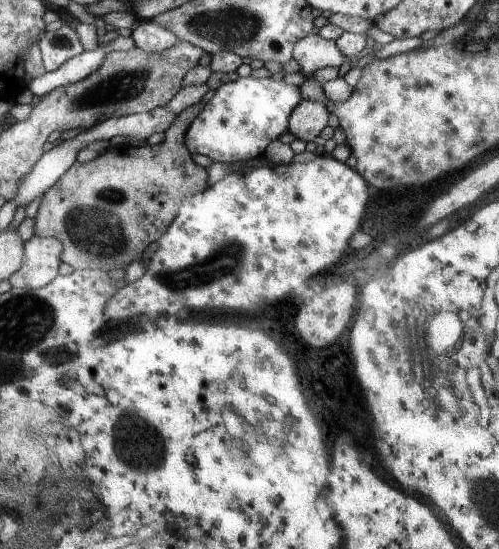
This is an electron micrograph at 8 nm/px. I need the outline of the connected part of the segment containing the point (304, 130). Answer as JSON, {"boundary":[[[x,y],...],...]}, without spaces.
{"boundary":[[[302,99],[288,117],[287,132],[297,140],[318,141],[320,131],[327,126],[327,105]]]}

